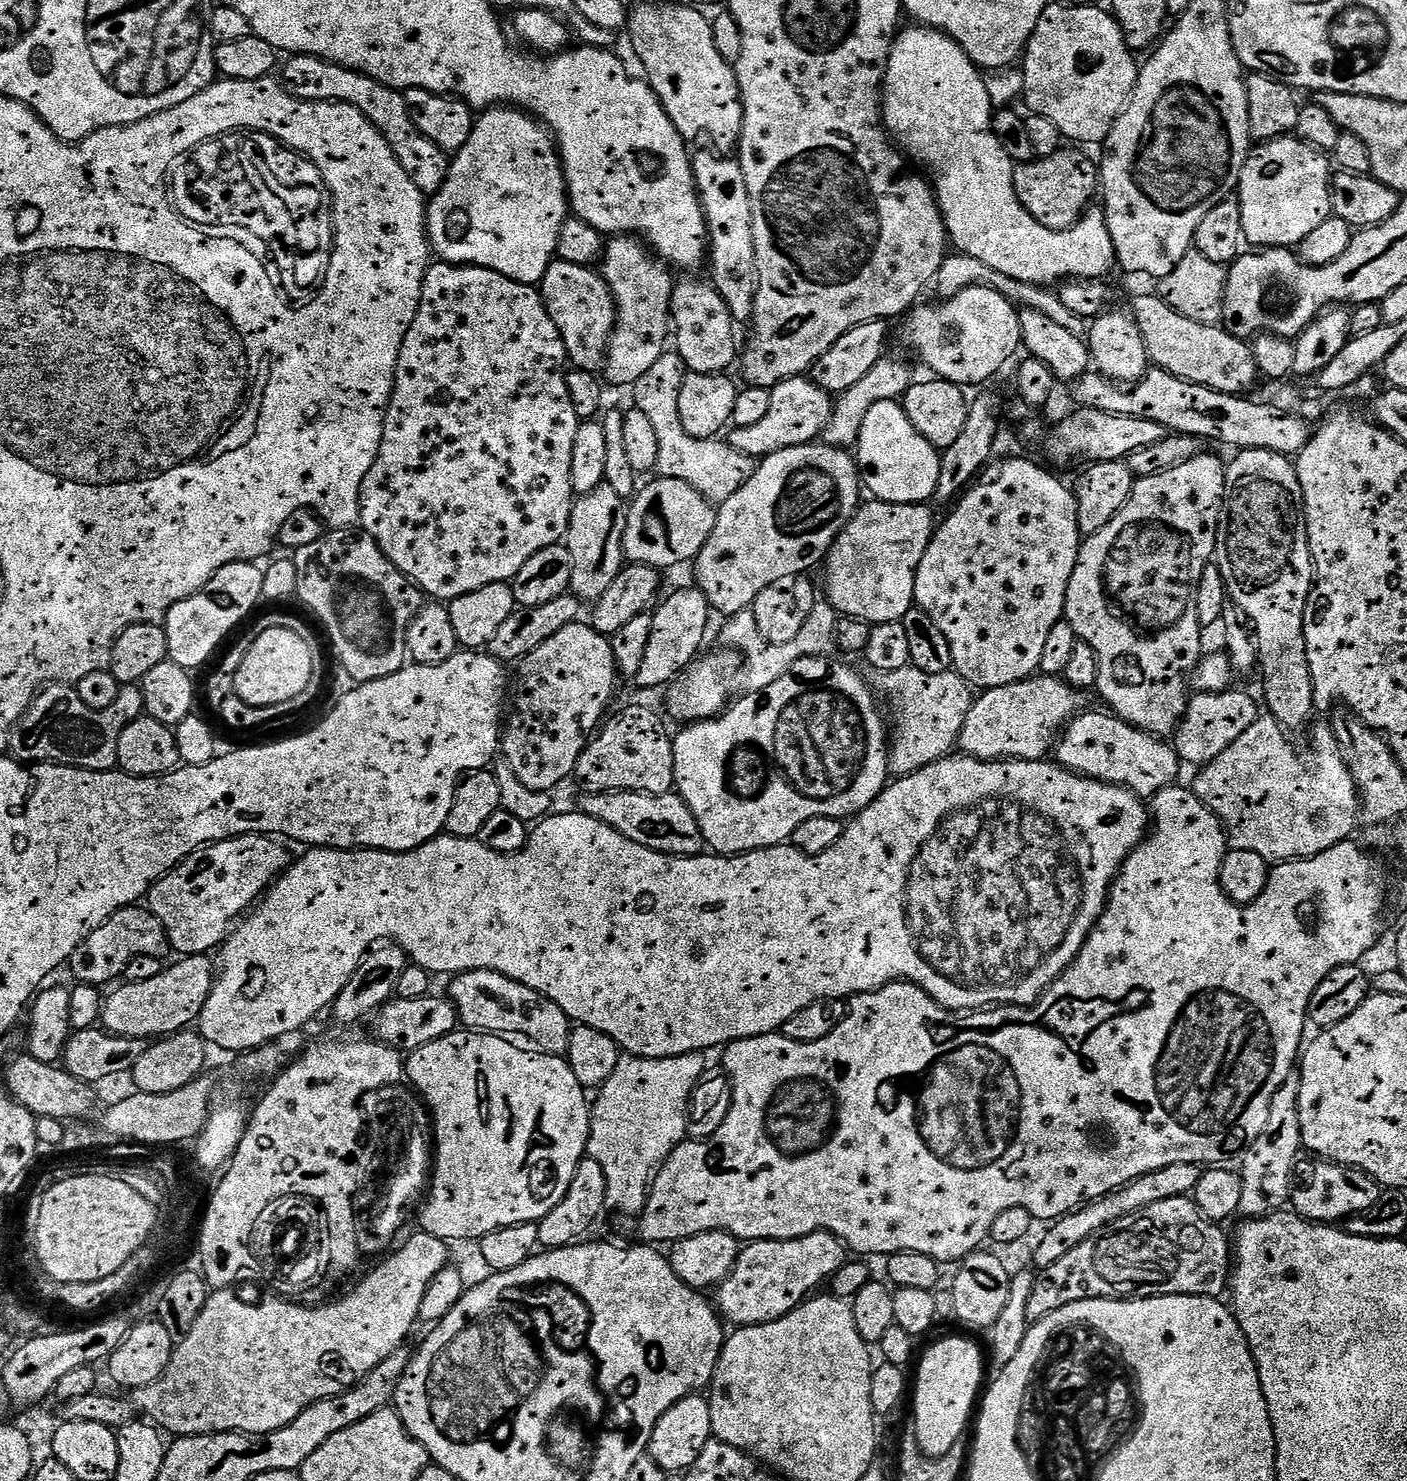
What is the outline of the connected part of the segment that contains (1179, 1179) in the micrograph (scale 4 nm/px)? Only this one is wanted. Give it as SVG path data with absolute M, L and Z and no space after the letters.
M1174 1162L1174 1166L1162 1166L1162 1170L1154 1170L1145 1176L1139 1176L1126 1186L1122 1186L1109 1196L1102 1196L1097 1201L1083 1205L1079 1209L1060 1217L1055 1221L1042 1238L1035 1243L1034 1262L1039 1271L1044 1271L1064 1258L1070 1250L1081 1245L1086 1238L1092 1237L1104 1228L1109 1228L1114 1222L1118 1222L1127 1216L1138 1214L1146 1206L1154 1206L1154 1202L1166 1202L1166 1198L1178 1198L1195 1193L1200 1181L1201 1165L1190 1162Z

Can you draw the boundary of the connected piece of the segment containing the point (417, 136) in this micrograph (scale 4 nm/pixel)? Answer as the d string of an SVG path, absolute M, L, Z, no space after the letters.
M292 54L285 60L288 61L285 64L283 61L282 64L282 83L287 92L294 94L294 98L310 102L332 100L336 104L353 104L358 110L362 110L362 114L366 114L369 125L384 135L390 150L394 150L398 162L402 162L402 170L410 174L410 182L414 182L414 186L418 186L425 197L431 198L438 190L442 190L442 182L446 182L450 163L449 153L434 146L434 142L430 142L430 138L426 138L426 134L422 134L418 126L414 126L403 91L386 86L358 70L317 56Z

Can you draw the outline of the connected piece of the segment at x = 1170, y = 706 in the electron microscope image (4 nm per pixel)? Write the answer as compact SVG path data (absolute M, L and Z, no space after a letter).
M1207 454L1190 458L1185 464L1174 466L1162 474L1139 477L1132 485L1132 496L1126 502L1126 506L1122 506L1119 514L1105 528L1098 530L1081 543L1078 562L1074 566L1074 574L1070 578L1070 586L1066 586L1064 619L1070 622L1070 626L1074 626L1077 637L1083 643L1089 644L1098 658L1098 678L1095 691L1100 692L1101 698L1109 704L1107 707L1120 719L1127 724L1132 724L1135 728L1141 728L1143 732L1152 733L1153 736L1171 737L1180 728L1181 720L1187 713L1190 699L1188 684L1190 688L1190 681L1193 679L1195 670L1201 662L1202 653L1205 651L1205 649L1203 650L1204 640L1200 637L1202 625L1198 618L1198 590L1202 582L1202 570L1206 570L1206 566L1213 563L1218 552L1218 541L1222 536L1222 517L1226 512L1227 487L1225 461L1222 462L1218 457L1207 456Z

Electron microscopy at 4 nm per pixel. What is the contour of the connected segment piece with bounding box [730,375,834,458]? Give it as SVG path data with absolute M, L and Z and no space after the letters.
M807 375L796 376L792 381L783 380L781 384L776 384L771 390L770 414L766 414L766 418L762 418L754 426L733 427L731 429L730 442L732 445L742 454L753 458L763 458L770 454L778 454L778 450L797 448L803 444L819 441L823 437L824 430L832 417L834 407L833 393L822 390L822 386L815 384Z

